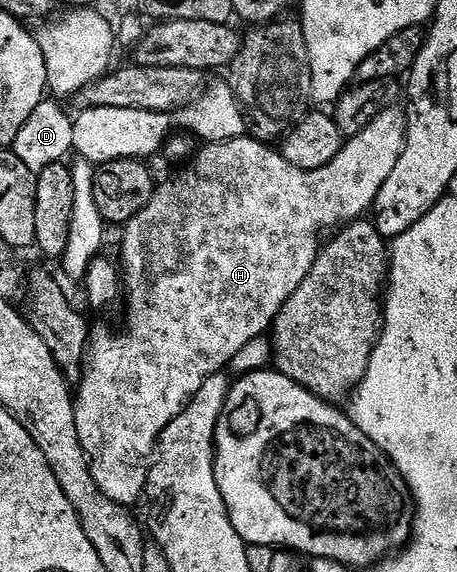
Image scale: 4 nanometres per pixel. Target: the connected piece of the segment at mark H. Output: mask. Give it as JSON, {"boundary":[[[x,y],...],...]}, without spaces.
{"boundary":[[[401,106],[386,107],[375,119],[370,122],[360,133],[349,136],[343,142],[340,153],[328,161],[320,169],[305,171],[296,169],[296,165],[288,165],[284,161],[281,150],[264,144],[259,139],[243,137],[241,139],[229,139],[219,143],[206,143],[197,148],[196,154],[189,160],[187,171],[171,177],[167,183],[159,182],[154,188],[152,201],[136,213],[129,223],[125,224],[122,235],[122,263],[120,259],[120,275],[124,280],[124,303],[126,299],[126,331],[117,335],[106,327],[95,326],[90,333],[90,350],[84,364],[82,382],[77,384],[76,398],[74,401],[74,416],[76,417],[76,433],[80,437],[80,445],[86,454],[86,460],[90,466],[92,477],[96,485],[100,485],[100,493],[112,501],[123,505],[131,505],[137,499],[141,500],[146,493],[146,482],[150,476],[150,464],[158,449],[158,438],[164,433],[164,429],[173,424],[179,415],[187,410],[188,404],[194,395],[202,388],[208,377],[225,372],[229,368],[232,357],[248,345],[248,341],[263,338],[273,328],[274,319],[280,313],[280,309],[300,289],[300,281],[308,277],[312,265],[316,261],[320,250],[318,234],[321,231],[333,232],[343,225],[361,220],[362,215],[373,208],[376,197],[396,169],[396,161],[400,161],[400,153],[404,153],[406,144],[406,112]]]}

